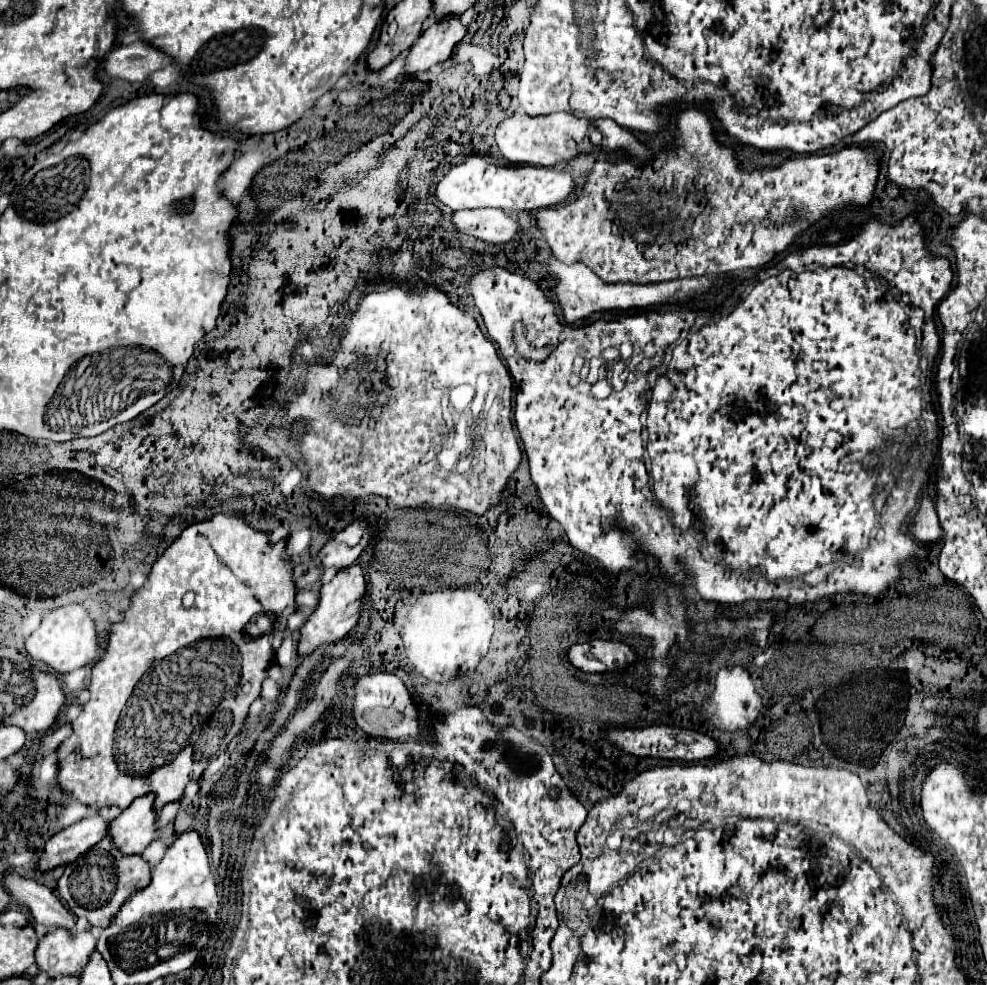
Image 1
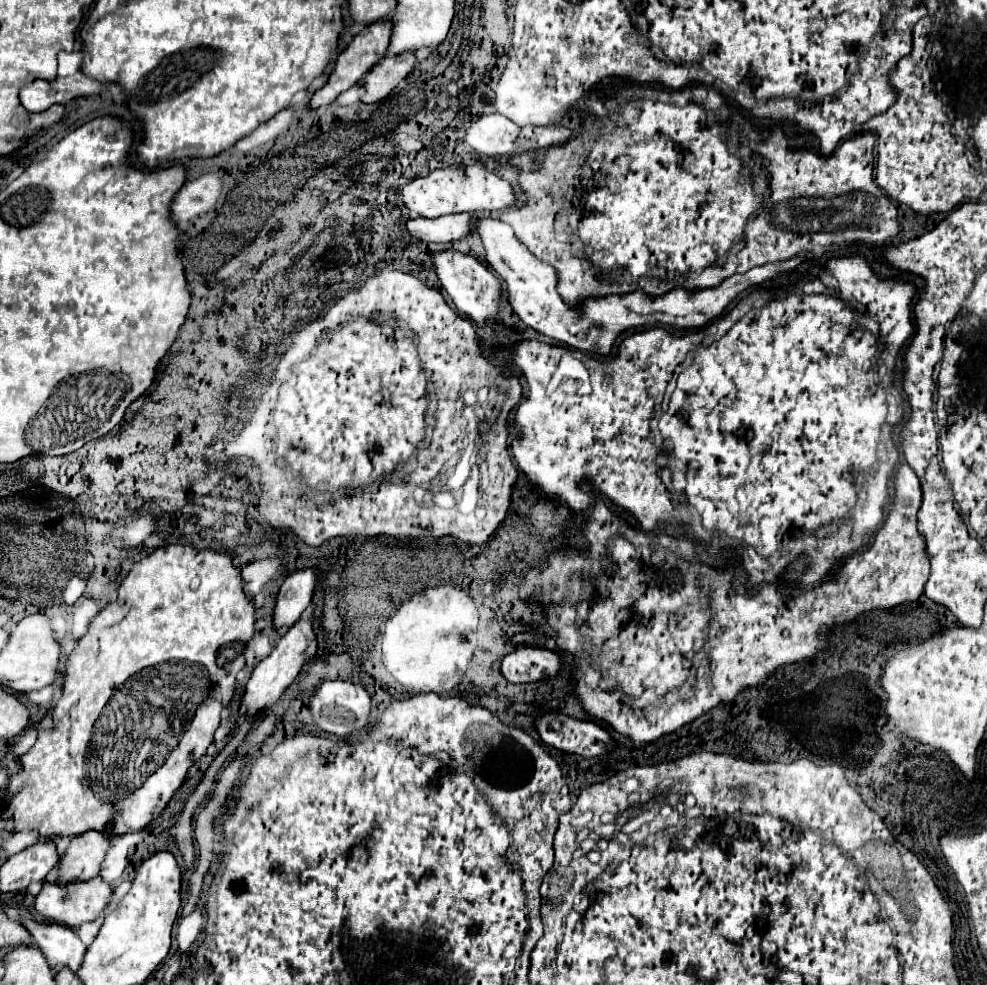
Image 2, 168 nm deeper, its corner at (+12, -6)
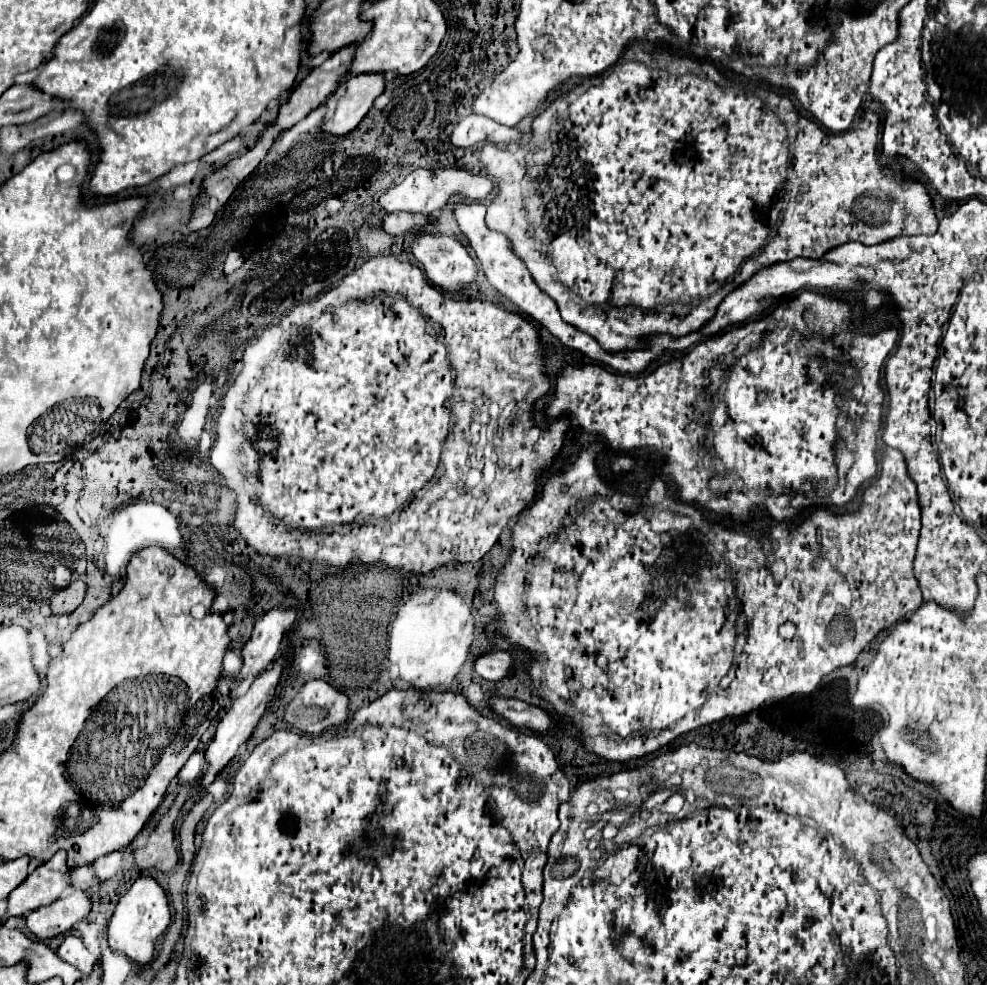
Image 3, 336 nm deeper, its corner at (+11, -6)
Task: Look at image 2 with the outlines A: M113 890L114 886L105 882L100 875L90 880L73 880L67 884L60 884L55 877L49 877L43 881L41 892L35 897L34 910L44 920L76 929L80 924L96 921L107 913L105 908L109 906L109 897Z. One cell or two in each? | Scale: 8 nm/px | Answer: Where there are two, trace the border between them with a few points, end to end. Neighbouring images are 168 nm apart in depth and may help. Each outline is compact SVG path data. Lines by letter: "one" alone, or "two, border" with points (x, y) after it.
A: one

